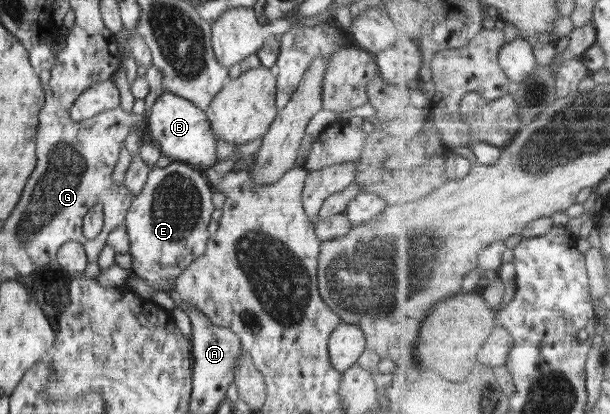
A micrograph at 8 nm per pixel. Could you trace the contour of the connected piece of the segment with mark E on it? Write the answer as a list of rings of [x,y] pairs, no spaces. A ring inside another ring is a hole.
[[[184,162],[171,163],[163,168],[154,168],[149,171],[147,181],[139,194],[134,197],[126,214],[124,224],[129,237],[129,255],[132,263],[129,268],[129,278],[134,276],[148,281],[155,289],[167,291],[169,287],[176,285],[176,278],[203,255],[208,238],[210,237],[208,225],[214,212],[212,202],[213,187],[202,170],[185,164]]]

